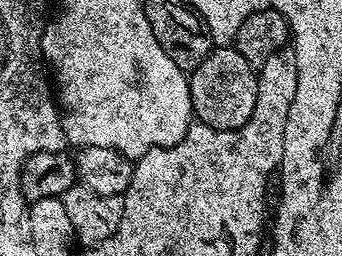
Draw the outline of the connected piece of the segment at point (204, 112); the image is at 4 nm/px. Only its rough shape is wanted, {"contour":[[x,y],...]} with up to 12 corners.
{"contour":[[219,45],[190,72],[194,118],[215,131],[245,125],[259,76]]}

